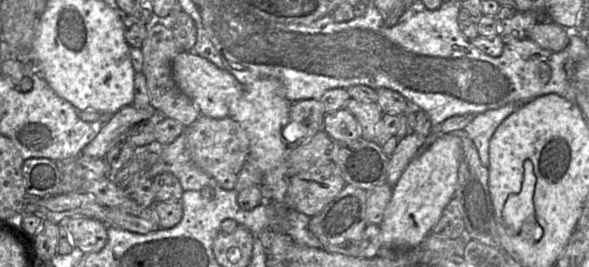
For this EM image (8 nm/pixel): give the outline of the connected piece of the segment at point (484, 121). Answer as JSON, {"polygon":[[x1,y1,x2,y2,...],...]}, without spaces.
{"polygon":[[507,104,498,109,474,115,471,122,465,127,464,133,472,140,484,166,489,166,489,144,496,128,518,106,517,104]]}

